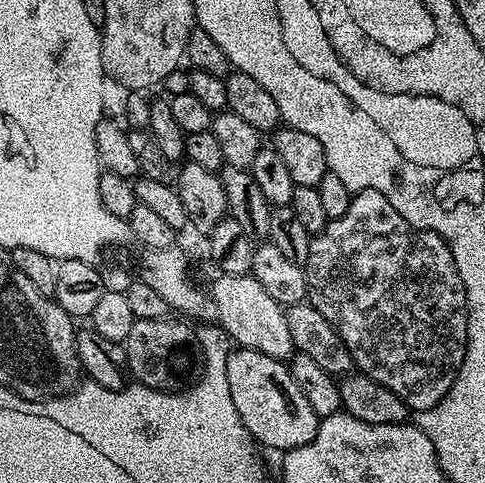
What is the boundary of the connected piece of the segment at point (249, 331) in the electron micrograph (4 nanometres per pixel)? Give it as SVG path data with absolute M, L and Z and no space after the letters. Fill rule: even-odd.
M217 275L213 282L210 295L218 306L218 323L239 347L258 350L275 360L287 361L294 349L290 338L290 326L286 326L285 309L252 275Z

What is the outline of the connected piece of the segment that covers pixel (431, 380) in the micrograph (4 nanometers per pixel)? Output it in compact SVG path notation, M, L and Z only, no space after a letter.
M367 188L353 195L350 210L346 210L346 214L342 214L342 218L328 221L328 225L321 232L315 233L309 239L308 258L302 267L308 283L307 303L313 304L318 310L318 314L322 314L322 318L326 318L326 322L330 322L330 326L334 326L334 330L338 330L342 342L346 342L346 350L350 350L353 365L359 371L363 372L365 376L374 378L374 382L386 386L386 390L394 390L394 394L398 394L398 398L402 398L402 402L406 402L413 413L427 412L448 393L466 354L468 303L466 302L464 283L456 269L452 252L446 241L437 232L416 228L410 222L406 222L402 218L402 214L396 212L394 206L390 206L386 194L378 194L378 190Z

